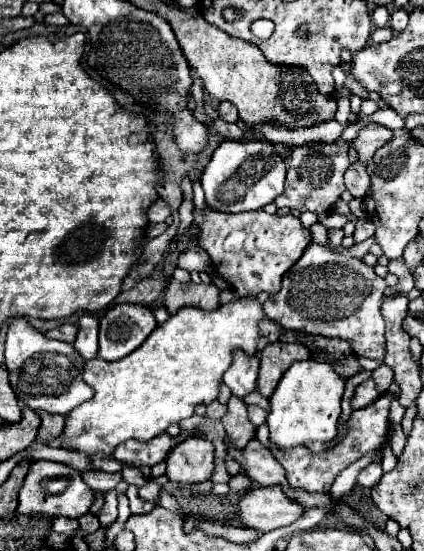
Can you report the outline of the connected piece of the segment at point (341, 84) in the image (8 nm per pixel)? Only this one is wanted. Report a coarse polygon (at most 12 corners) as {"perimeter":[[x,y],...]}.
{"perimeter":[[340,66],[332,74],[335,88],[342,97],[350,98],[352,93],[345,86],[345,72]]}

